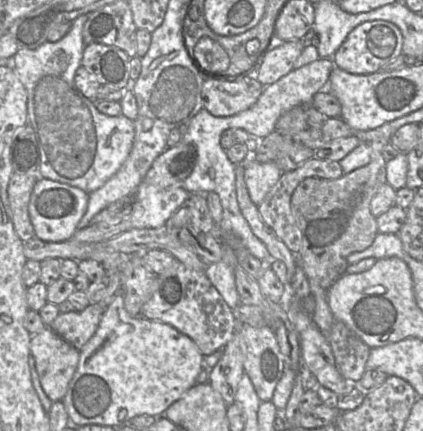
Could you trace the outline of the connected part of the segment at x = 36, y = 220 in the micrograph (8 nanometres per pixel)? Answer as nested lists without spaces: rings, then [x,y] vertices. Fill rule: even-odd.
[[[38,179],[31,193],[28,212],[35,237],[46,242],[63,242],[71,239],[88,205],[89,195],[68,184],[49,179]]]

